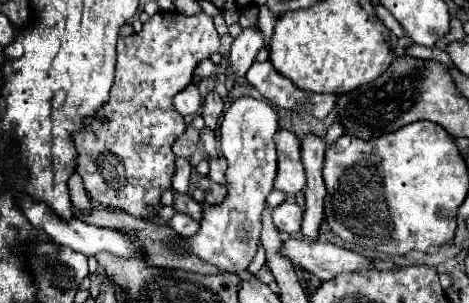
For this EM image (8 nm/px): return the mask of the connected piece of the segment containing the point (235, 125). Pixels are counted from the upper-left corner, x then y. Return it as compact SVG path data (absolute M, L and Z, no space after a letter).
M238 97L222 117L220 125L220 149L228 161L228 197L220 205L204 205L204 217L200 231L194 237L180 239L176 245L180 251L196 253L202 261L212 263L228 273L244 271L258 245L262 229L262 211L268 193L274 189L276 177L276 145L274 133L278 131L278 115L274 109L254 97Z

